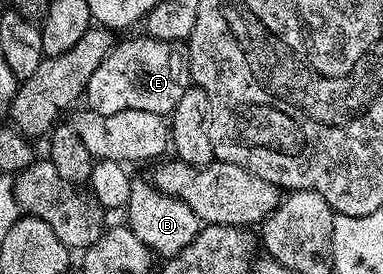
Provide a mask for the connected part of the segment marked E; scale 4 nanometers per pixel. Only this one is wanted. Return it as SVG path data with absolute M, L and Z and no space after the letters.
M146 36L127 38L124 42L116 41L105 60L97 64L97 72L89 76L85 106L98 114L136 110L167 116L177 108L177 100L185 96L190 85L191 59L180 43Z

